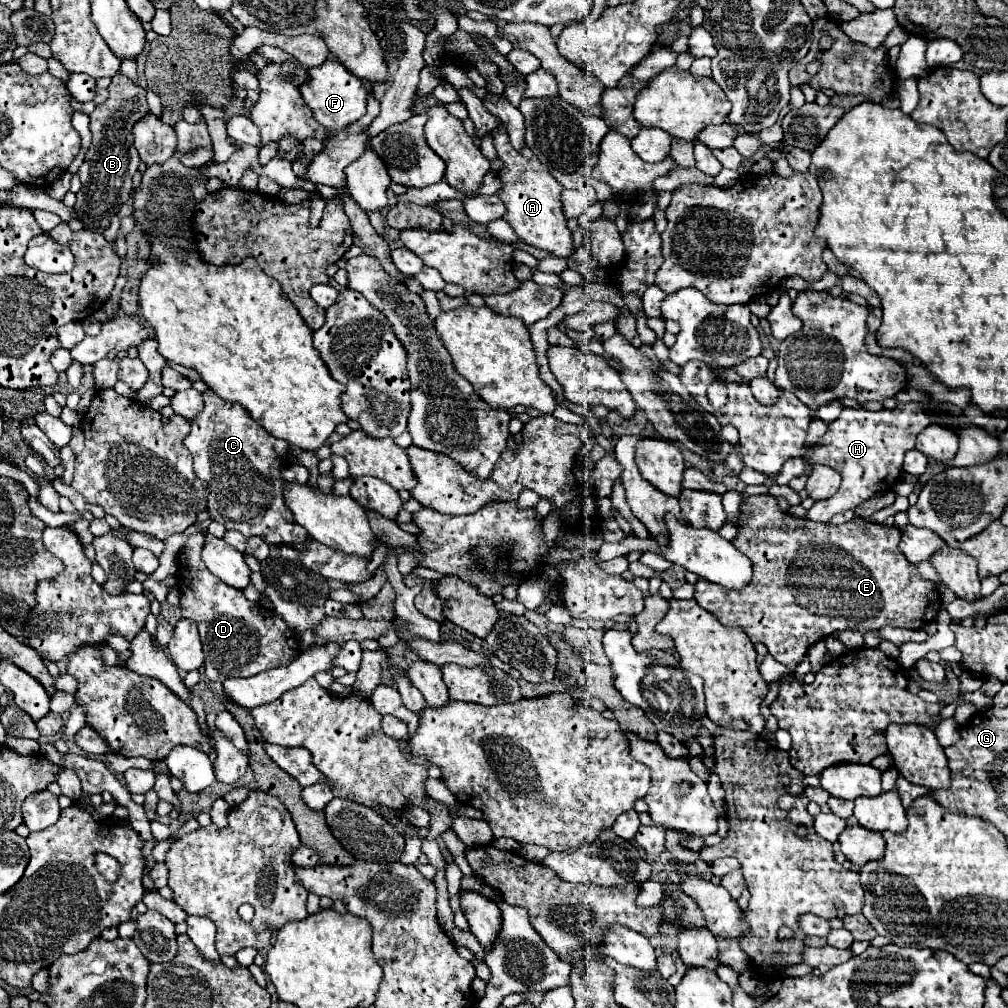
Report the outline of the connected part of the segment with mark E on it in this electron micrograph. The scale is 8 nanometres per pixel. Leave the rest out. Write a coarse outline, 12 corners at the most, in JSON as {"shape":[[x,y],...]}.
{"shape":[[740,504],[740,590],[696,602],[794,670],[836,628],[918,630],[940,592],[882,532]]}

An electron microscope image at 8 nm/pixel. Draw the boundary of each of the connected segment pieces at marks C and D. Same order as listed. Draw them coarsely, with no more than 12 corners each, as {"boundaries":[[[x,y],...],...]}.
{"boundaries":[[[210,388],[184,446],[208,514],[270,546],[308,540],[290,444]],[[178,556],[182,616],[198,622],[210,682],[292,662],[300,636]]]}

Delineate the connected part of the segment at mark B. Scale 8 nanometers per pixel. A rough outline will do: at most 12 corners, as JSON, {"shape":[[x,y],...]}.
{"shape":[[122,72],[90,114],[74,212],[106,230],[140,156],[132,126],[146,90]]}

